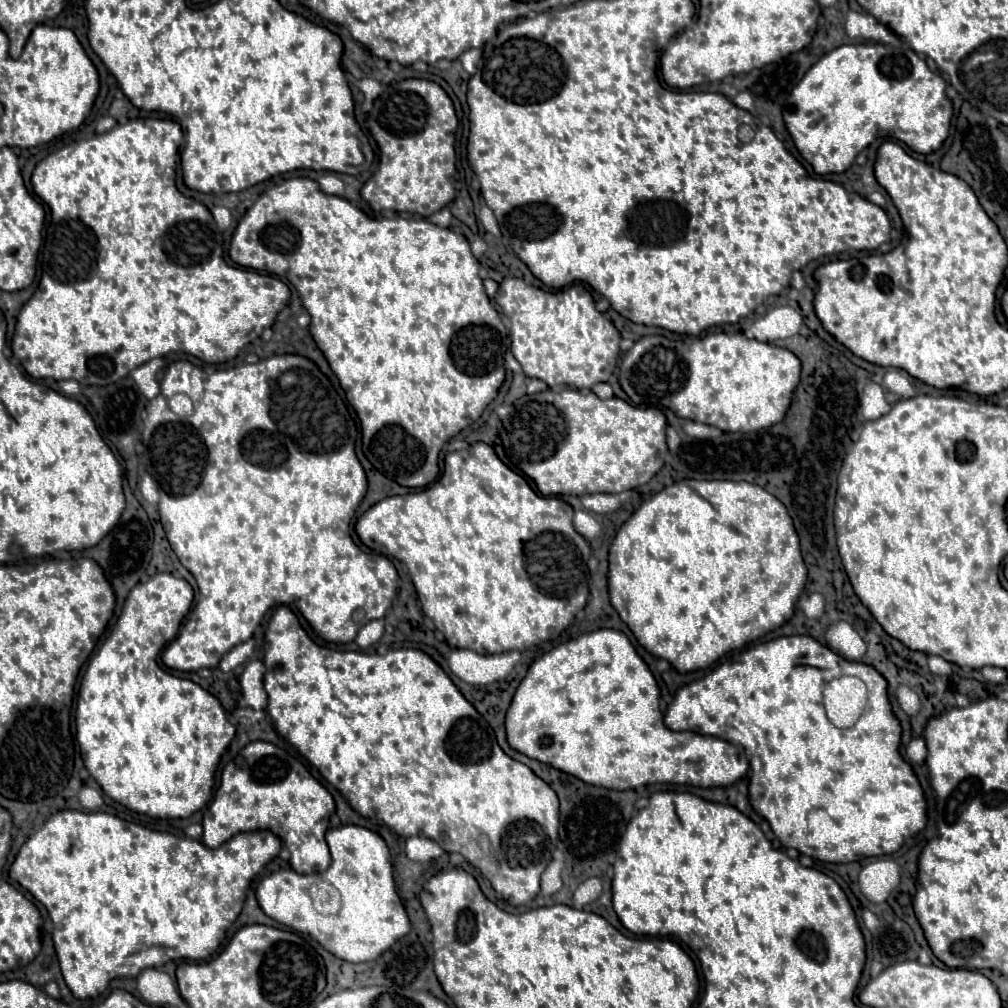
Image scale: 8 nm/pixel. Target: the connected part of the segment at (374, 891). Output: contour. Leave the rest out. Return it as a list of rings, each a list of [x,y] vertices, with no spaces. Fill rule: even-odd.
[[[354,824],[330,828],[326,832],[326,842],[332,856],[332,864],[326,872],[312,876],[296,874],[292,870],[272,872],[258,884],[256,900],[266,916],[292,928],[294,932],[310,936],[336,958],[346,962],[376,960],[396,940],[410,932],[406,910],[396,894],[396,886],[392,880],[390,852],[376,832]],[[320,880],[338,888],[342,896],[342,906],[338,914],[326,916],[314,910],[308,890]]]

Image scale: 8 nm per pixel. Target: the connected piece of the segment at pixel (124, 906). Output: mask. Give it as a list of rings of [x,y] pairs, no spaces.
[[[62,810],[62,812],[52,814],[46,820],[46,824],[42,826],[42,830],[38,830],[34,836],[30,836],[22,844],[22,848],[18,850],[8,874],[24,890],[28,890],[38,902],[42,902],[44,908],[48,910],[48,916],[54,924],[54,932],[52,932],[54,950],[56,950],[56,956],[58,956],[58,964],[60,964],[60,972],[64,976],[64,982],[70,988],[70,992],[74,994],[74,998],[84,1000],[84,998],[100,996],[108,988],[110,980],[114,980],[114,978],[136,978],[142,970],[160,968],[170,960],[206,960],[206,958],[210,958],[216,952],[216,948],[220,946],[224,932],[228,930],[228,926],[236,920],[236,916],[242,910],[242,902],[244,902],[246,888],[248,888],[246,884],[250,884],[250,880],[264,869],[268,860],[272,860],[280,852],[280,848],[282,848],[280,838],[274,836],[272,832],[266,832],[266,830],[238,834],[232,840],[224,842],[220,848],[210,850],[210,848],[204,848],[198,840],[172,836],[168,832],[148,830],[144,826],[130,824],[130,822],[120,820],[118,816],[112,816],[112,814],[106,814],[106,812]]]

